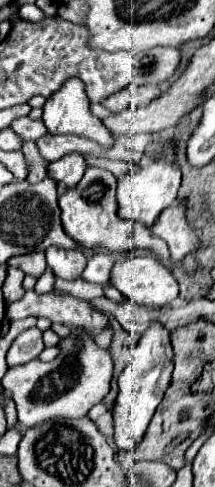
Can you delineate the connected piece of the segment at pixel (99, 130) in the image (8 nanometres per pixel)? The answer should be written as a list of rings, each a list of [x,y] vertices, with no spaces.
[[[71,77],[61,89],[43,105],[43,123],[49,133],[73,133],[89,137],[103,147],[113,145],[113,137],[101,119],[91,113],[91,103],[85,93],[85,85],[77,77]]]

